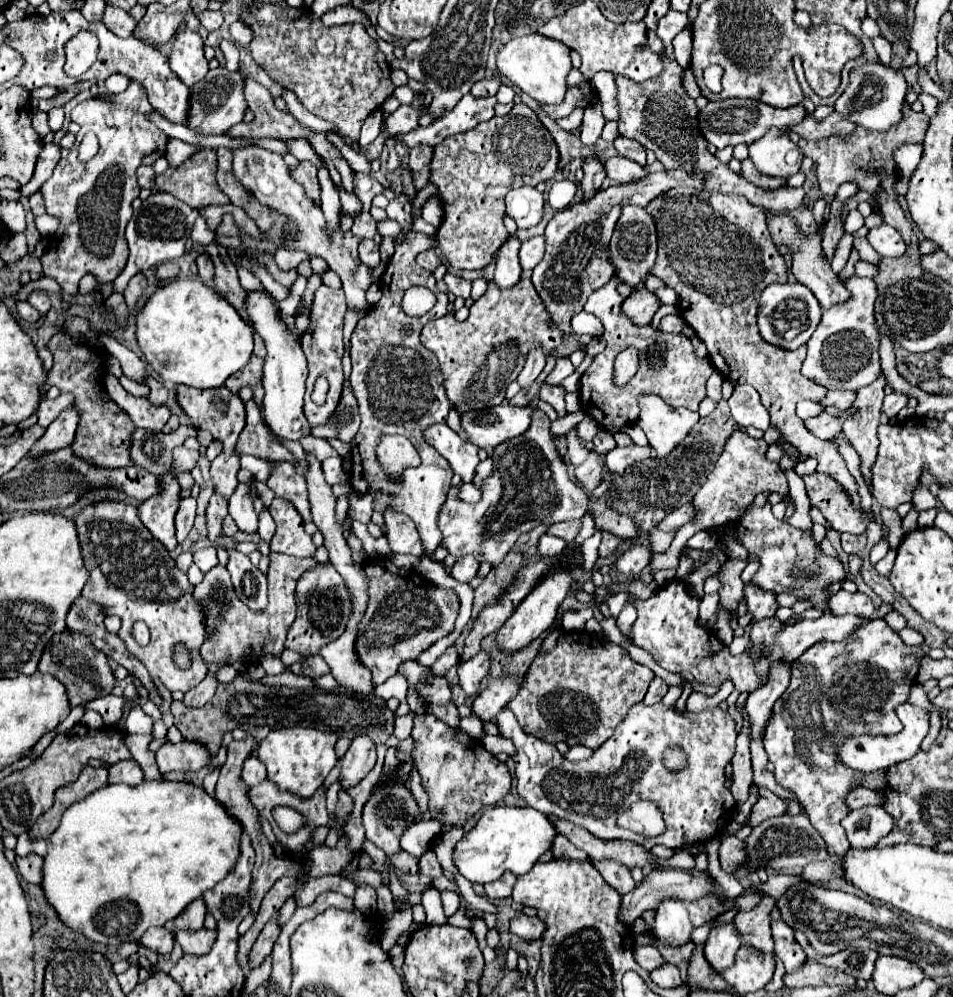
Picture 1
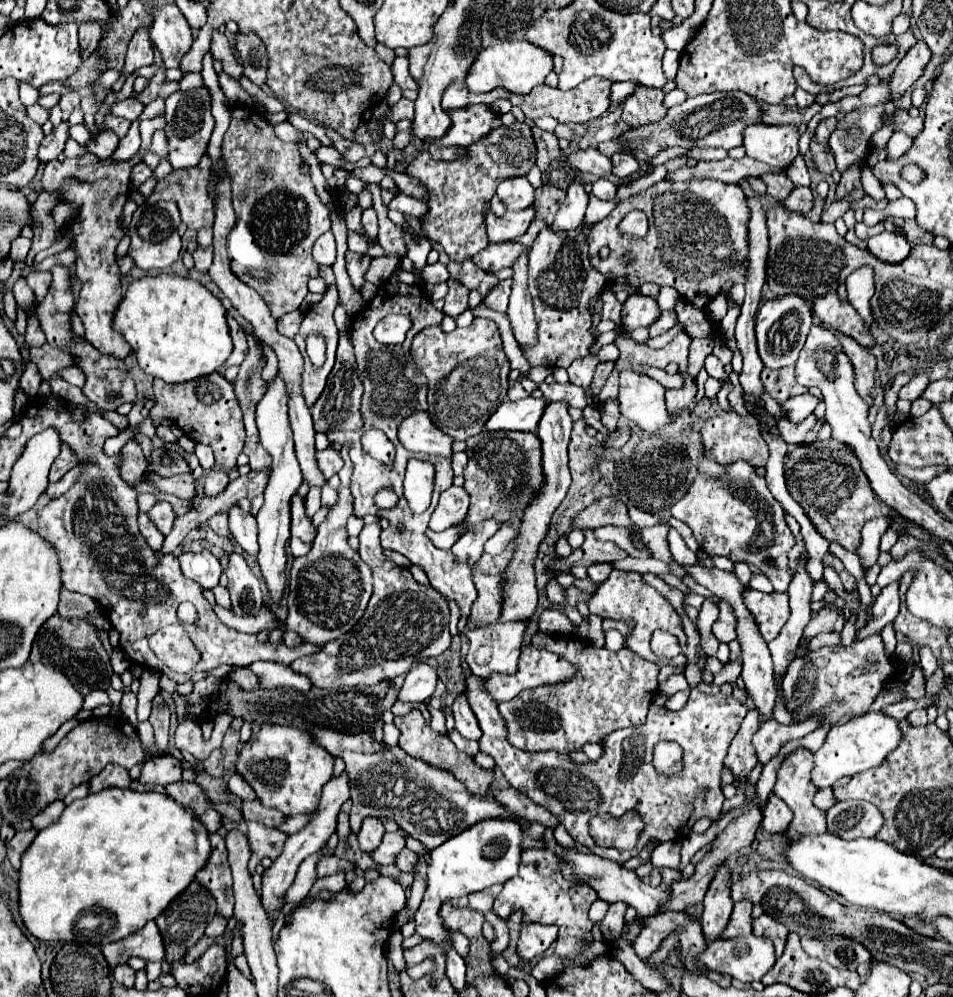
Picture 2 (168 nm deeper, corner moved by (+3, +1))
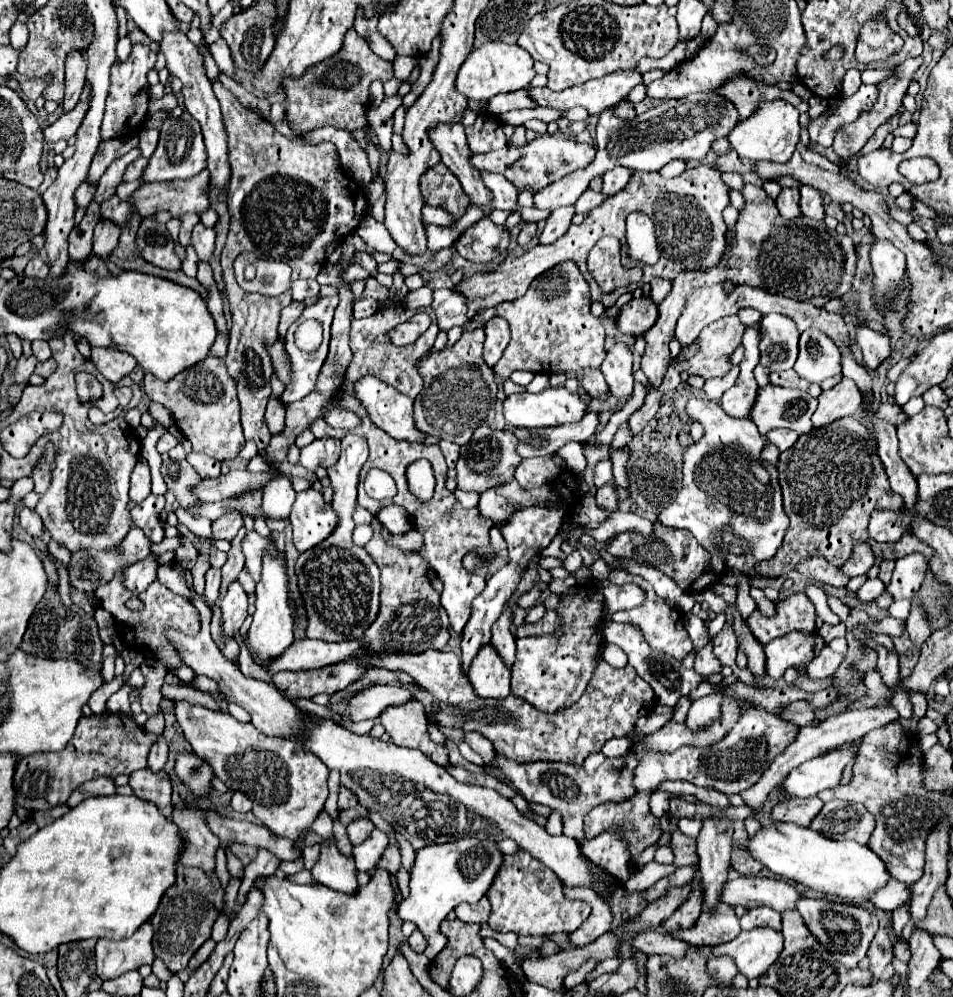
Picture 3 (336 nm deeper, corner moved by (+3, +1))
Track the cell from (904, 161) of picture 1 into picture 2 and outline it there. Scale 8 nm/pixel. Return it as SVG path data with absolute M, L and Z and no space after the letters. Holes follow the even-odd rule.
M895 131L893 137L889 139L887 143L887 151L889 151L889 159L895 159L895 157L901 157L903 151L907 151L909 147L913 145L913 139L901 131Z

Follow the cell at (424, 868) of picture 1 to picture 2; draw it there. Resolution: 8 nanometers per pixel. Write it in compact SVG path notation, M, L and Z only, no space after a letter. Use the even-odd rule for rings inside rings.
M403 849L403 851L397 855L397 859L395 859L395 867L397 867L399 871L413 871L415 863L417 863L417 855L415 855L413 851L409 851L409 849Z

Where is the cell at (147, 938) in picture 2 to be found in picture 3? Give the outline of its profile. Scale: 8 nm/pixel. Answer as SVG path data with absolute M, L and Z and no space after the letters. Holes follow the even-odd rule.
M143 923L137 933L129 939L121 941L109 941L109 939L99 939L95 947L95 963L97 963L97 975L107 981L115 979L125 971L139 969L145 963L153 963L153 927L151 923Z

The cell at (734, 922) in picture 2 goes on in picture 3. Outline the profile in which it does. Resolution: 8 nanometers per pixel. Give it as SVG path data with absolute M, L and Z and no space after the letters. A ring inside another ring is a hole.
M721 903L713 909L713 913L703 911L695 927L687 931L673 933L675 937L687 941L689 945L721 945L733 941L741 933L739 917L735 915L735 907Z

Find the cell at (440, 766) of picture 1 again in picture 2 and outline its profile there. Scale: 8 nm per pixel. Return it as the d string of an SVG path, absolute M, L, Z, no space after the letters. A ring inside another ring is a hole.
M411 709L407 715L395 715L393 725L401 731L397 745L399 745L407 755L411 755L411 757L423 757L423 761L427 761L427 763L431 763L431 765L439 765L441 769L451 769L451 773L455 773L455 777L457 777L471 793L475 793L477 797L489 793L489 787L491 787L491 781L493 781L493 771L485 771L485 769L481 769L481 767L477 767L475 761L473 761L469 755L457 751L457 747L453 745L453 741L451 741L447 735L439 735L439 733L435 733L431 727L427 727L427 725L425 725L425 719L423 719L423 715L421 715L419 709Z

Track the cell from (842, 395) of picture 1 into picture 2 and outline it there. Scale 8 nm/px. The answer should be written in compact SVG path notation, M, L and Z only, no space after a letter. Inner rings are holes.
M805 393L805 395L795 395L791 399L787 399L785 403L781 403L781 411L785 413L785 419L793 421L793 423L801 423L803 419L807 419L815 407L817 407L817 397L811 395L811 393Z

